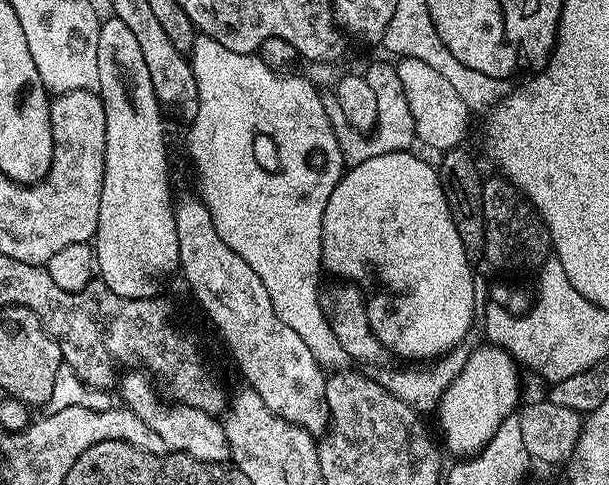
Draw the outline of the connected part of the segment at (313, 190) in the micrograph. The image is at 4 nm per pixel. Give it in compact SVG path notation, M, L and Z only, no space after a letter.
M204 34L196 37L189 61L193 68L193 76L197 80L199 107L197 116L189 123L188 130L191 131L187 134L187 150L191 153L191 162L195 165L196 172L199 173L198 197L202 198L203 203L209 208L211 219L221 240L225 240L225 244L229 244L229 248L233 248L233 252L237 252L237 256L241 256L245 260L245 264L249 264L249 268L253 268L253 272L257 272L257 276L261 276L261 284L265 284L265 288L269 292L269 300L273 300L273 312L277 312L277 320L281 320L281 324L293 328L293 332L297 332L297 336L301 336L301 340L305 340L309 352L313 352L313 360L317 360L317 364L323 367L324 371L338 372L348 369L349 359L345 348L341 348L341 344L337 344L337 336L333 336L333 328L329 328L329 322L325 320L323 309L319 303L321 293L319 274L324 273L323 257L321 256L321 220L325 216L325 204L329 204L329 196L333 196L333 188L337 188L340 178L345 173L343 153L337 144L333 124L329 124L329 116L325 112L324 95L319 94L318 88L309 79L294 78L294 73L291 72L270 70L255 54L229 52L229 48L225 48L225 44L217 44L217 40Z

